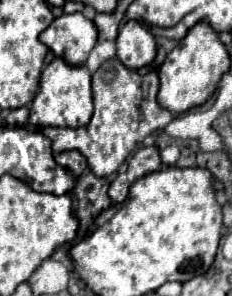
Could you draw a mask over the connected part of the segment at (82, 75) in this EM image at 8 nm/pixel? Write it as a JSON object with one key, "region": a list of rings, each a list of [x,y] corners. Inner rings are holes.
{"region":[[[55,57],[45,71],[41,73],[39,93],[33,99],[29,121],[39,127],[77,127],[87,125],[93,115],[93,97],[91,97],[91,73],[85,65],[69,65],[65,59]]]}

